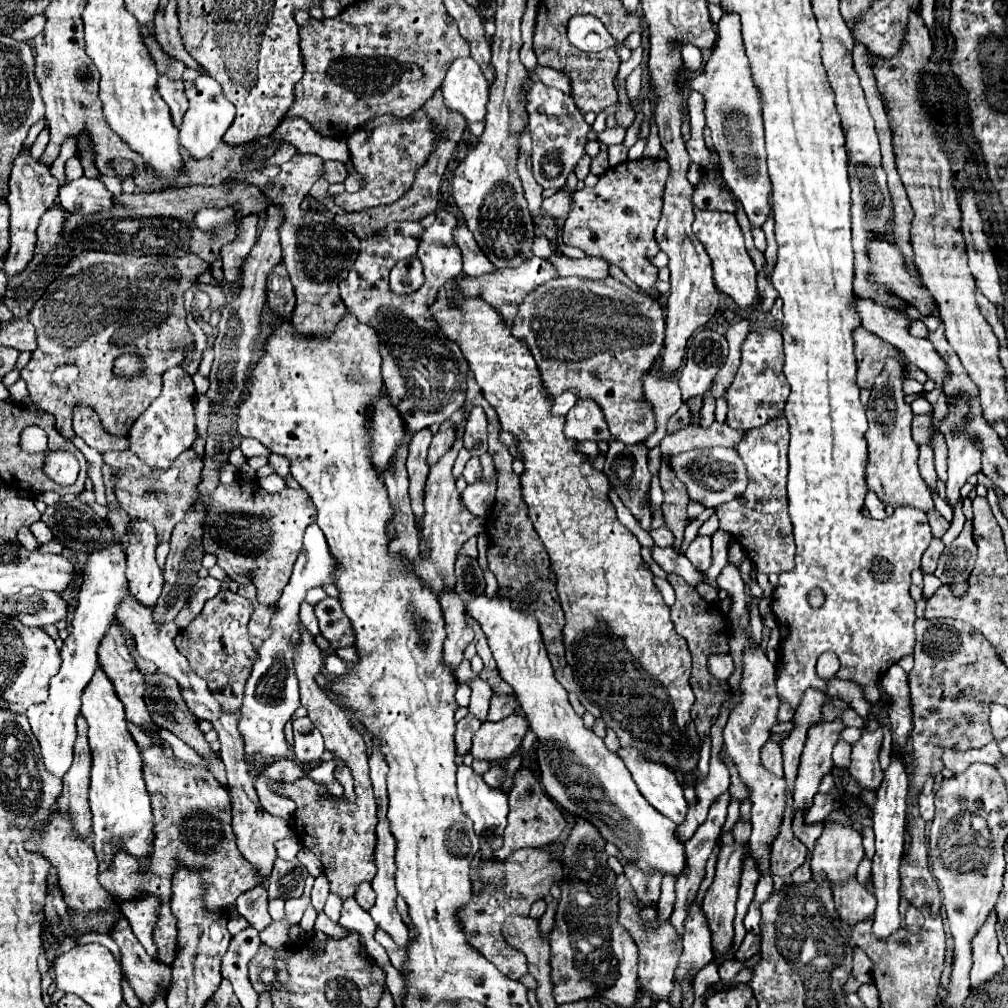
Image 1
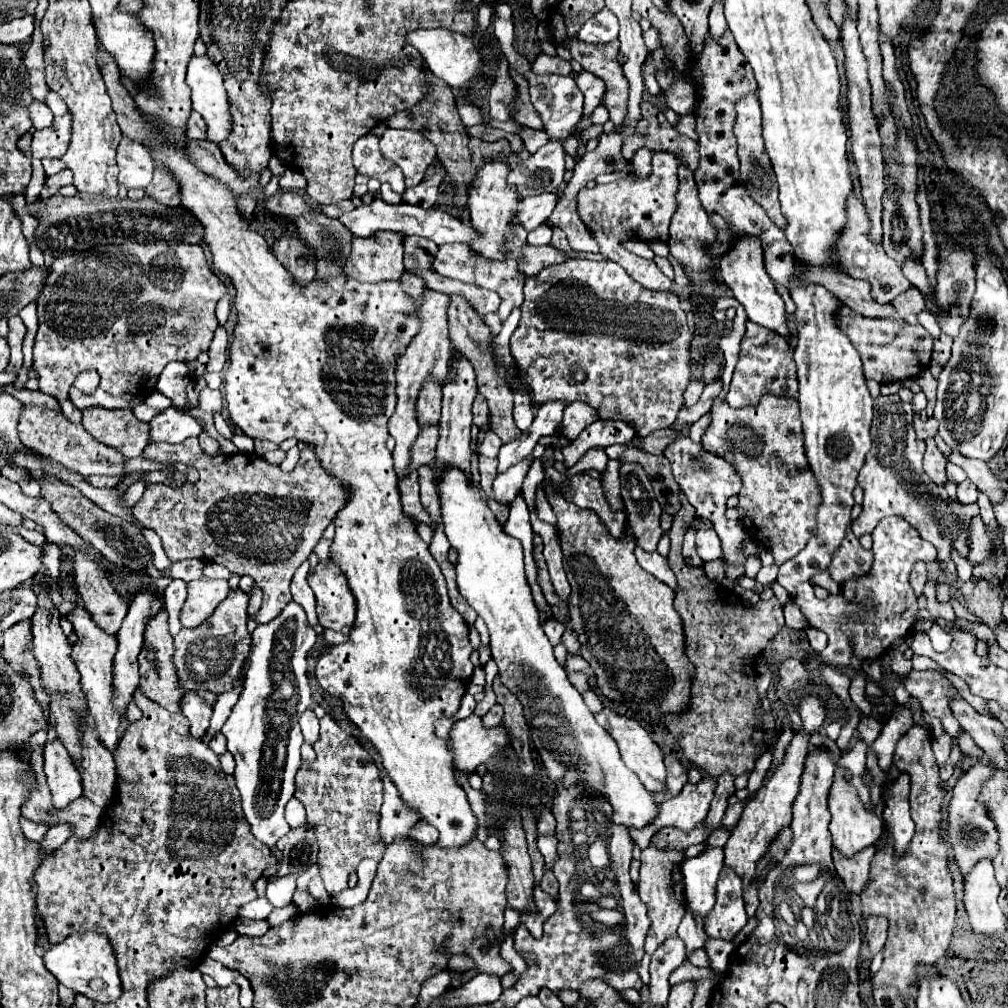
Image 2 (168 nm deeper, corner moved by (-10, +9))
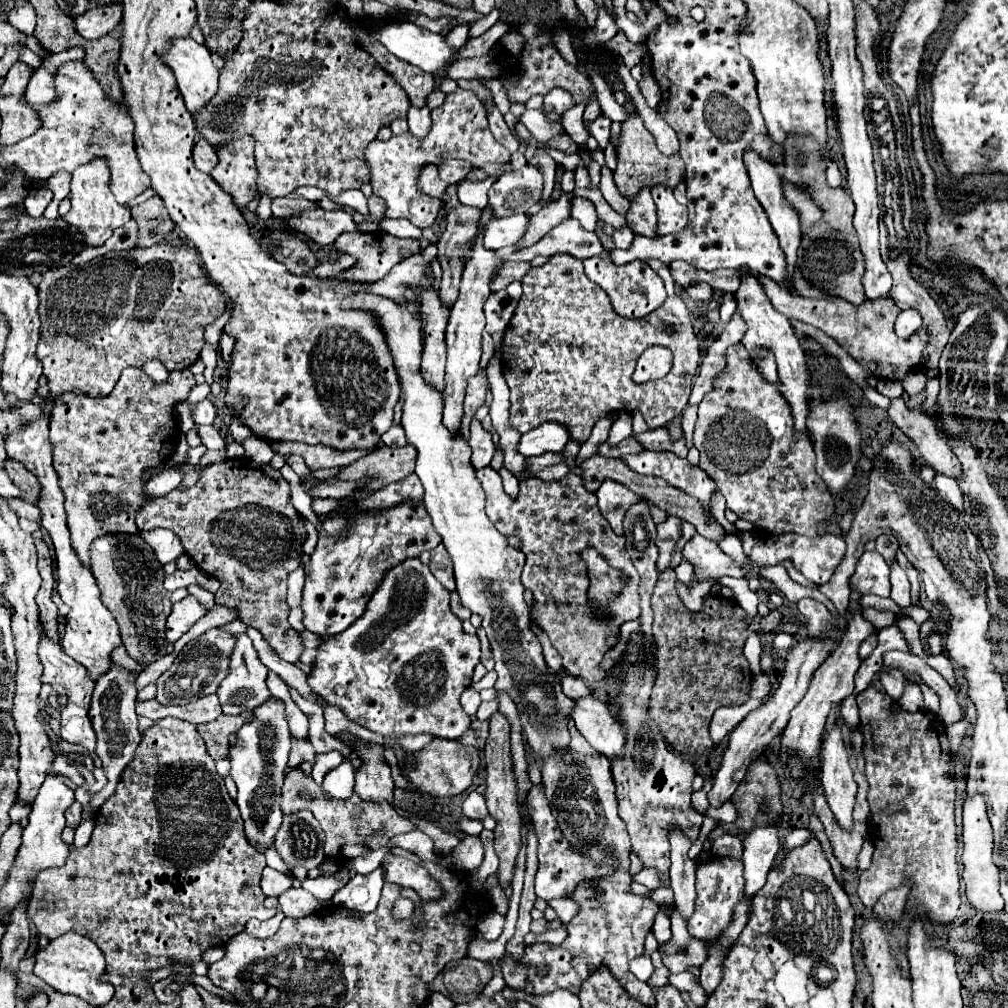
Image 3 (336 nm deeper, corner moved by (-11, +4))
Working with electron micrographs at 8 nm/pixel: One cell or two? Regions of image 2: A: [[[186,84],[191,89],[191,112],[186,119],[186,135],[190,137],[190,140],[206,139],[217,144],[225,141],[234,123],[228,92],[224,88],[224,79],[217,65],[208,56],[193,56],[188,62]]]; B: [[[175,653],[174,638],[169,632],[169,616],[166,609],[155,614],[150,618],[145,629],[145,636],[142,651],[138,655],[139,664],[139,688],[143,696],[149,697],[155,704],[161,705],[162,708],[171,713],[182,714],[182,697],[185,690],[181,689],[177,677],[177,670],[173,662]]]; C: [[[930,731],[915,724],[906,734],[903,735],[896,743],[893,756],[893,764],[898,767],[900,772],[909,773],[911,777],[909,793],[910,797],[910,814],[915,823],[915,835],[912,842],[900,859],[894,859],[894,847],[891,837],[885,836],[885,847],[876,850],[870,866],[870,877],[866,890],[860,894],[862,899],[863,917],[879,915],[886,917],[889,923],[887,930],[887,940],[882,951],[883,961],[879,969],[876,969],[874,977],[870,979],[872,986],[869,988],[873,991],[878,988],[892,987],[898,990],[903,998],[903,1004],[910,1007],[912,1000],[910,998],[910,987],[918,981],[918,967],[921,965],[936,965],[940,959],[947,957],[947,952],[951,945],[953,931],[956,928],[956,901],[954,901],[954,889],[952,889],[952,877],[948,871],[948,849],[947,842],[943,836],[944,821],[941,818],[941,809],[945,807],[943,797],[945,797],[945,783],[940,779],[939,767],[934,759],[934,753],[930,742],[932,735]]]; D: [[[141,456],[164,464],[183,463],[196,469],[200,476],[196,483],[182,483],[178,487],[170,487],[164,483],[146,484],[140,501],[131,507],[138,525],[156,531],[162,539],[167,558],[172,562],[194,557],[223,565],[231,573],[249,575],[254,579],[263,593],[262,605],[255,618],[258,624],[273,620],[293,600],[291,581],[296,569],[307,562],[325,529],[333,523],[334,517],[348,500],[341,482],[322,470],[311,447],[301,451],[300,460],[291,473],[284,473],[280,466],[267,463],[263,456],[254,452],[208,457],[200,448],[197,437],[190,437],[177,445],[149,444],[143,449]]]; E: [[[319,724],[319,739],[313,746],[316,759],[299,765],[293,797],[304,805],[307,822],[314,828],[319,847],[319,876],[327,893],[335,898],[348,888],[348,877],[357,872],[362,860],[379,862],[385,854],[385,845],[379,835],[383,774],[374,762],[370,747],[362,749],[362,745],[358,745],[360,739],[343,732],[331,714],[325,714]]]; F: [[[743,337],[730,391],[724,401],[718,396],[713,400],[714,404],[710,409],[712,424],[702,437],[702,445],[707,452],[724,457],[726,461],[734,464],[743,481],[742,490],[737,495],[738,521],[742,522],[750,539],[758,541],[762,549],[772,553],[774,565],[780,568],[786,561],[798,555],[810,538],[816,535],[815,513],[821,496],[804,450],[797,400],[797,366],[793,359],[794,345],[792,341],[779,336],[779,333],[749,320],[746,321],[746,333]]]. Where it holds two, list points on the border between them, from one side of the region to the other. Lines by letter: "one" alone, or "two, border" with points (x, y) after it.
A: two, border (191, 110), (195, 110), (203, 119), (206, 127), (206, 138)
B: one
C: one
D: one
E: one
F: two, border (796, 398), (766, 393), (756, 405), (744, 407), (732, 407), (725, 399)

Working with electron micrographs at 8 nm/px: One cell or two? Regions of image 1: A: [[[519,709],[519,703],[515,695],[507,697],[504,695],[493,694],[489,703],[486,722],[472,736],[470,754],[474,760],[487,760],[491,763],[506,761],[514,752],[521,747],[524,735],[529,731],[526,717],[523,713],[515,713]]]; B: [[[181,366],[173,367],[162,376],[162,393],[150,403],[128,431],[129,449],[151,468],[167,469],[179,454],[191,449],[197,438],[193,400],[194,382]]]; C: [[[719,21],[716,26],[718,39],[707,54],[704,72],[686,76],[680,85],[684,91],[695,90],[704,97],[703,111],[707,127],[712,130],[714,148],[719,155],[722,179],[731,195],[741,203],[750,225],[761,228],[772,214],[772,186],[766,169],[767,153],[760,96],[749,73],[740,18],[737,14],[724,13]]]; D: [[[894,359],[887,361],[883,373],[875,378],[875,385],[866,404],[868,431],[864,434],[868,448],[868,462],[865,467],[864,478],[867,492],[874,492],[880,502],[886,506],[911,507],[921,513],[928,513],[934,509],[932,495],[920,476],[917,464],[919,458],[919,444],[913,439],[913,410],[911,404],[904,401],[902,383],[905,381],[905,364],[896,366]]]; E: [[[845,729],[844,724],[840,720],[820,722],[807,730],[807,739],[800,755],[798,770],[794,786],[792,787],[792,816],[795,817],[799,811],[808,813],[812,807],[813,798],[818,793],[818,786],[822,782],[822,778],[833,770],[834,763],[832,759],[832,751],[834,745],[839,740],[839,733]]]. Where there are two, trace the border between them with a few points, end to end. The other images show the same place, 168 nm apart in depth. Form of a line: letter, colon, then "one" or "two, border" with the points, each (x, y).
A: two, border (514, 713), (512, 712), (497, 721), (486, 721)
B: one
C: one
D: one
E: one

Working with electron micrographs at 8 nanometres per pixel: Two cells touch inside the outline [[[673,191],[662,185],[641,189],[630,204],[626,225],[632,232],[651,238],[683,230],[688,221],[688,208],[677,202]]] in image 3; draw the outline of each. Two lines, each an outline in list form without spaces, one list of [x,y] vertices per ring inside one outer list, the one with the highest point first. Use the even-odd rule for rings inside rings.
[[[662,185],[650,189],[656,206],[658,236],[683,230],[687,225],[688,208],[677,202],[673,191],[673,188]]]
[[[648,187],[641,189],[630,205],[625,216],[626,225],[638,235],[656,238],[658,236],[656,206],[650,189]]]

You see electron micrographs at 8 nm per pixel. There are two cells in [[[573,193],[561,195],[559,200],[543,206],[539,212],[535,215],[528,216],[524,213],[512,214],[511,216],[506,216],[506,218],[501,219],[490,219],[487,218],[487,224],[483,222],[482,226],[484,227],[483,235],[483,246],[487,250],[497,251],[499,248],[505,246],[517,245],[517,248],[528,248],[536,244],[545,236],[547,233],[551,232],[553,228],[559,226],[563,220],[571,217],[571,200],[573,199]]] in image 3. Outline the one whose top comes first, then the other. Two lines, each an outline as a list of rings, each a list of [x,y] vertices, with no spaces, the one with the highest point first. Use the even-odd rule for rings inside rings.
[[[563,193],[559,200],[543,206],[539,212],[530,216],[526,233],[523,233],[522,239],[516,242],[517,248],[522,249],[533,246],[543,236],[551,232],[553,228],[559,226],[563,220],[571,217],[570,207],[573,195],[573,193]]]
[[[524,213],[512,214],[501,219],[487,218],[484,227],[483,246],[497,251],[505,246],[513,246],[526,233],[530,217]]]

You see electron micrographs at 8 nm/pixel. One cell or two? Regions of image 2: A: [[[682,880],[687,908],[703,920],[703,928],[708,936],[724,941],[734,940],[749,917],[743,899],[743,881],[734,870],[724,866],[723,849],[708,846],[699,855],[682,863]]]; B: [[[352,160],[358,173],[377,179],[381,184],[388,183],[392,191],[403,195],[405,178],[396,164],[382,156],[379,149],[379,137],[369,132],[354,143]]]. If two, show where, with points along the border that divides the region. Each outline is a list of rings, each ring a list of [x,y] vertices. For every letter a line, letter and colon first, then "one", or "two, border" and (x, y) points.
A: two, border (723, 865), (714, 888), (713, 907), (704, 920)
B: one

